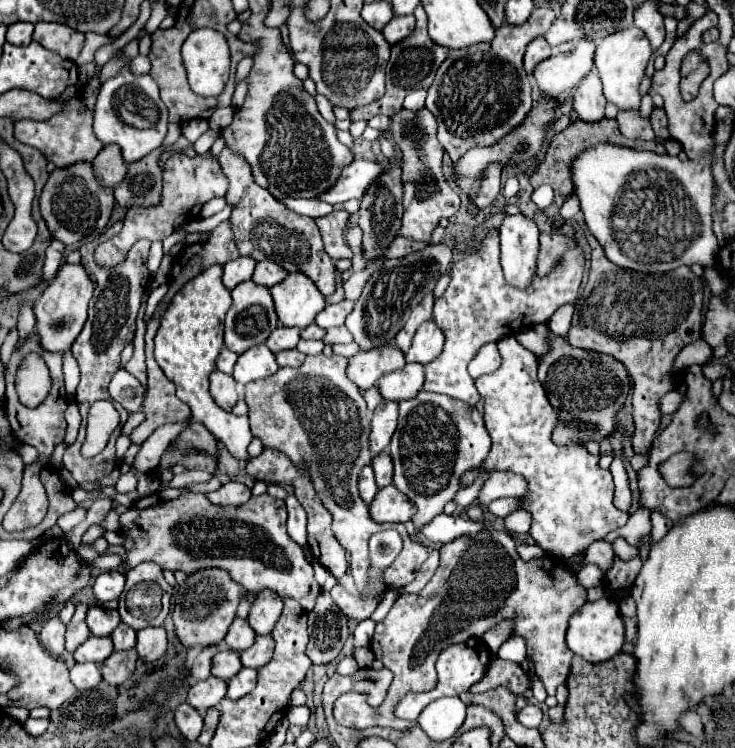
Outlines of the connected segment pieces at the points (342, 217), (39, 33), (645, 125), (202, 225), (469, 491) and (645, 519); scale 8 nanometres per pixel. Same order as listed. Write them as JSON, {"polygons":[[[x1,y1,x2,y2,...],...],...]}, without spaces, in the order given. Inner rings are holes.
{"polygons":[[[333,210,329,216,315,220,325,242,325,252,333,260,353,258,353,250,347,246,347,240,345,240,347,220,349,220,349,214,345,210]],[[39,22,35,24,33,40,43,44,49,50,55,50,67,60,77,60,81,48,83,48,83,34,79,30,73,30,67,24,59,22]],[[619,112,617,124,619,124,619,132,625,138,655,140,655,132,649,124,649,118,641,118,639,112]],[[225,206,221,212,213,214,211,218,201,218,201,220,195,220,195,222,187,224,184,230,189,234,196,232,211,232,215,230,221,222,225,222,225,220,229,218,229,214,231,214,231,206]],[[483,472,483,480,481,480,481,478,477,478,477,482,475,482,471,488,469,488,469,486,467,486,467,488,463,488,463,490,461,490,453,500,455,500,461,508,467,508,469,504,473,504,473,502,477,500,477,494,479,494,481,486,485,484,485,478,489,478,489,472]],[[639,508,637,512,633,512,631,516,629,516,629,520,627,520,627,524,625,526,621,526,621,528,617,528,617,530,613,530,608,533,602,540,613,542,619,536,623,536,629,544,637,544,639,542,639,538,641,536,645,536,645,534,651,534,651,524,649,524,649,510,645,510,645,508]]]}

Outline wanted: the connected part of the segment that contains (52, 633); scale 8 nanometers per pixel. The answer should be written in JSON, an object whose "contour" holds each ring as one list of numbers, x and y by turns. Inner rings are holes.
{"contour":[[53,616,43,622,43,630,39,634,39,640,53,656,59,656,65,650,63,636,65,636,65,624,59,620,59,616]]}

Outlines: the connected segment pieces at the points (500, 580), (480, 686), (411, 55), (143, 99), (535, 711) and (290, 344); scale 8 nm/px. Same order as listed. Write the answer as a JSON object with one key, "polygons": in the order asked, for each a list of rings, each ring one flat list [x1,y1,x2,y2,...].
{"polygons":[[[479,532,477,536,459,536,453,542,447,542,439,548,441,560,435,576,429,580,429,584,419,594,401,594,389,614,377,622,375,634,371,638,369,648,373,650,375,658,379,658,385,668,389,668,395,678,387,692,387,698,381,706,373,708,367,704,367,696,359,692,349,692,337,698,333,708,333,718,337,724,347,728,367,728,367,726,389,726,395,730,407,730,415,726,415,722,407,722,395,716,397,702,409,694,409,692,423,692,431,690,437,684,437,672,435,672,435,660,445,646,453,646,459,642,465,642,469,638,481,638,487,630,497,626,501,620,511,620,513,630,511,636,521,636,527,644,527,658,533,662,537,678,543,682,549,696,555,694,557,686,565,682,573,652,565,644,565,630,569,618,587,602,587,590,577,582,573,570,569,564,563,564,559,558,545,554,541,558,535,558,531,562,523,562,517,554,519,542,507,534,507,532]],[[495,658,491,662,485,678,481,678,481,682,471,686,471,692,485,692,485,690,497,688,497,686,507,686,509,690,513,690,519,696,527,690,527,674,521,670,519,664,511,664,511,662,503,662,499,658]],[[419,4,419,22,415,26,415,32,411,36,407,36,405,40,397,42,391,46,391,60,387,64,387,92,383,98,371,102,369,106,361,106,361,108,355,108,351,112,351,120,369,120,377,114,397,114,401,108,403,108,403,98,409,90,415,90,415,88,429,88,433,78,435,78,435,72,437,68,441,66,441,62,447,58,449,50,443,48,443,46,437,46,429,34,427,34,427,14,423,10,423,6]],[[123,66,119,70,119,74,115,74,113,78,109,78,103,86,101,86,101,92,99,92,99,98,97,98,97,104,95,104,95,136,103,142,103,144,117,144,123,152,123,160,127,164,131,162,137,162,141,160,145,154,153,152,155,148,159,148,163,144,163,138,167,134,167,110,165,110,165,104,161,102,159,98,159,88,157,84,153,82,153,78,149,74,143,74,143,76,137,76,131,72,131,66]],[[525,706,519,714,517,714,517,720,523,724,523,726,529,726,529,728,537,728,543,720,543,710,541,706]],[[277,326,271,336,267,338,265,346,275,354,275,352,281,352,281,350,289,350,289,348,295,348,297,342,299,342,299,332,297,328,287,328,287,326]]]}

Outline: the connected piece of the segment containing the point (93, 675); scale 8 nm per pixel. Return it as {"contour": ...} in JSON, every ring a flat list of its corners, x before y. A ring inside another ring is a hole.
{"contour":[[75,664,71,668,71,682,79,690,91,690,101,682,101,672,97,664]]}

